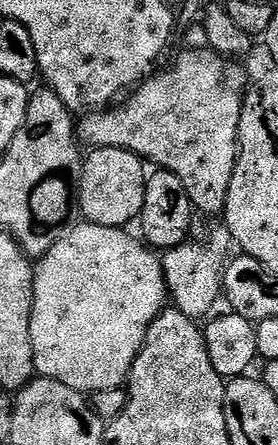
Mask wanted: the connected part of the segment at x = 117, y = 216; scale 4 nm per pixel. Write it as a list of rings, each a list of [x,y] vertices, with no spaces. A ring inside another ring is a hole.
[[[93,149],[81,166],[79,213],[88,224],[99,227],[129,227],[141,216],[147,165],[126,149]]]

